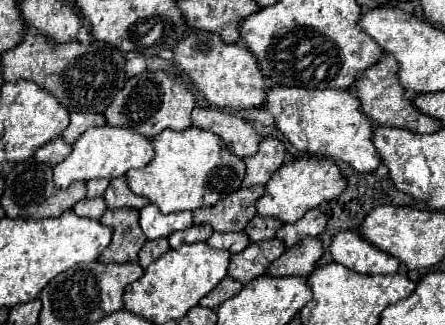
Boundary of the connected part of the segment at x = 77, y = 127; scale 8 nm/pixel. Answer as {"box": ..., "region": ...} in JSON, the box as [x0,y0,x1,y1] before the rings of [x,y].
{"box":[62,113,106,145],"region":[[[72,113],[70,115],[70,125],[62,133],[62,137],[72,145],[86,129],[96,127],[96,125],[106,125],[106,117],[98,113]]]}

